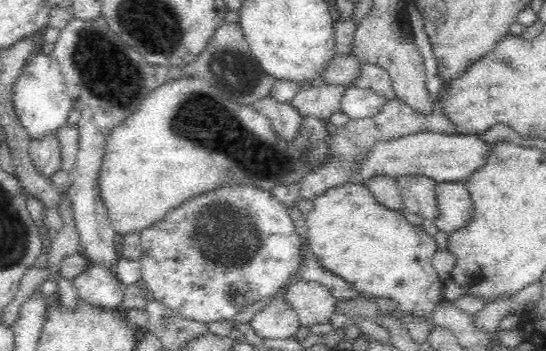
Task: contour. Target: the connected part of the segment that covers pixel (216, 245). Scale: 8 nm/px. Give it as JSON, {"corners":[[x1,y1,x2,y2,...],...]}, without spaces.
{"corners":[[246,183,217,187,188,199,138,234,143,249,139,260,142,281,152,299,189,322,234,322,234,317,245,308,273,297,297,273,302,259,302,239,283,202,271,190]]}

